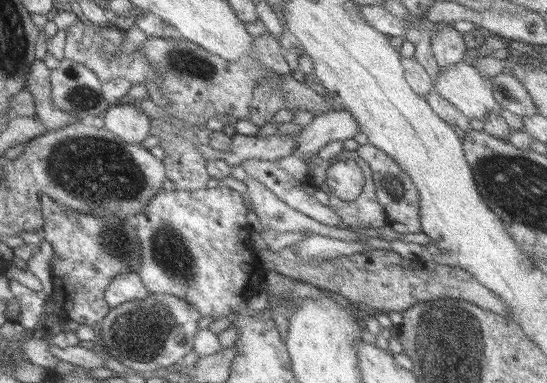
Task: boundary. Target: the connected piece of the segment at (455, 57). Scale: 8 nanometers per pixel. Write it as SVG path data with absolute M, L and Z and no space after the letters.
M438 23L439 31L430 37L431 50L438 67L450 67L464 61L466 49L463 37L452 27L450 23Z

